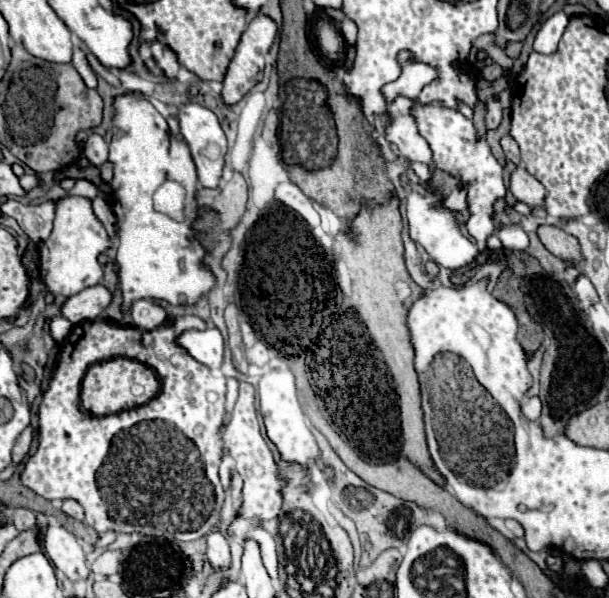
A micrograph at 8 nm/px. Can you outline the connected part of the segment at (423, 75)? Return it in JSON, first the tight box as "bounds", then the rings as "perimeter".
{"bounds":[383,54,437,100],"perimeter":[[[401,54],[401,66],[403,66],[401,78],[397,82],[387,84],[383,90],[385,98],[389,98],[389,100],[393,100],[397,94],[415,98],[419,94],[421,86],[425,86],[433,78],[437,78],[437,70],[433,70],[431,66],[425,66],[421,62],[411,62],[409,54]]]}

